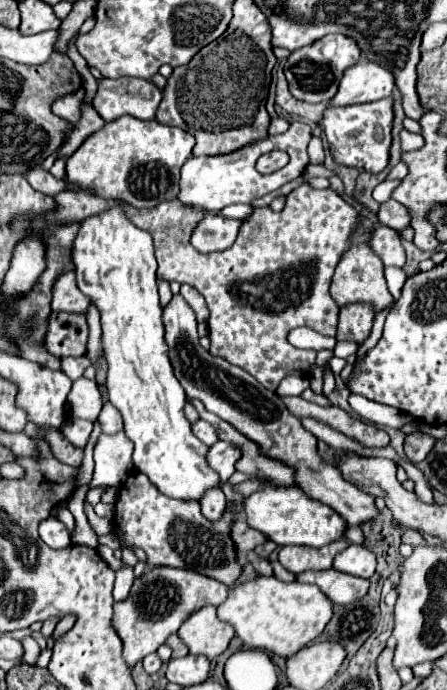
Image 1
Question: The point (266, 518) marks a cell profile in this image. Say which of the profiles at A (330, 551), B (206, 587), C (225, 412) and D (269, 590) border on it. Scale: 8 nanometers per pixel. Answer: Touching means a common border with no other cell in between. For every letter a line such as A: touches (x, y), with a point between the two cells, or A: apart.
A: touches (311, 546)
B: apart
C: touches (321, 503)
D: apart

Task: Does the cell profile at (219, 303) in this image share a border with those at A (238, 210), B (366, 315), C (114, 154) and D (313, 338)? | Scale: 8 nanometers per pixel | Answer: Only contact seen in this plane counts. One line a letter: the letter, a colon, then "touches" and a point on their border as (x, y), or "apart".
A: touches (250, 215)
B: touches (337, 321)
C: touches (129, 204)
D: touches (310, 328)

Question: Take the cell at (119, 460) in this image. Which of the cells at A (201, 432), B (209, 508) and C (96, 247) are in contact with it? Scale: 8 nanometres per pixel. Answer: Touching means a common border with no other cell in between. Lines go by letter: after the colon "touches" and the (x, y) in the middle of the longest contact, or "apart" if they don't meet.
A: apart
B: apart
C: touches (133, 448)

